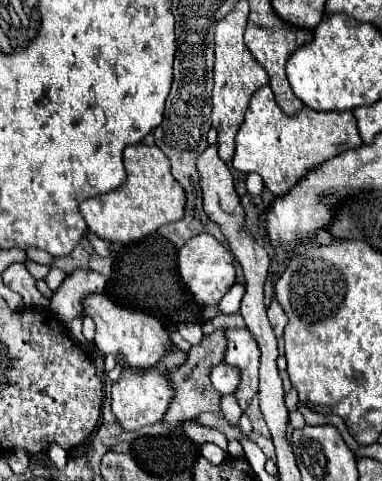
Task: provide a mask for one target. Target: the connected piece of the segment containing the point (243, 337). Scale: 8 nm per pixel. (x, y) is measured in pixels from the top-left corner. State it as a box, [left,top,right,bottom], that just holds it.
[225,329,259,411]

